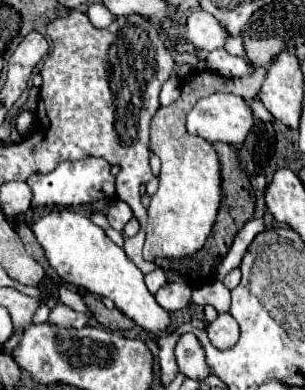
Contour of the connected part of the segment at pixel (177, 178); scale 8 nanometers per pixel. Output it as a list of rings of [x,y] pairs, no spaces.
[[[252,66],[248,76],[228,78],[214,74],[210,70],[192,72],[182,84],[182,94],[170,106],[164,106],[156,112],[150,124],[150,150],[162,160],[162,172],[158,176],[160,186],[152,196],[148,206],[148,228],[146,228],[146,244],[144,244],[144,260],[162,258],[182,258],[198,252],[216,220],[216,212],[220,206],[220,162],[214,146],[200,138],[190,136],[186,132],[186,114],[192,106],[212,92],[232,92],[244,98],[254,98],[260,92],[260,86],[266,76],[264,66]]]

